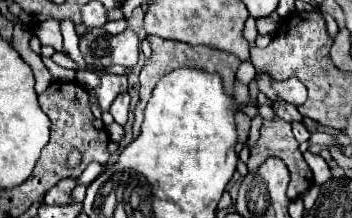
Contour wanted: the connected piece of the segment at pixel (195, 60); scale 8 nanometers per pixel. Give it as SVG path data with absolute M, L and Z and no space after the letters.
M147 36L151 48L153 48L153 56L149 60L145 60L145 66L141 70L141 88L139 88L139 102L135 106L134 122L133 122L133 140L137 138L139 134L139 128L141 128L141 122L143 122L143 110L151 98L151 92L155 88L155 84L165 76L169 74L171 70L175 68L181 68L181 66L199 66L199 68L207 68L207 72L219 72L223 76L223 84L227 88L227 92L233 94L233 80L235 80L235 74L237 74L237 68L239 68L239 58L231 52L223 52L223 50L217 50L217 48L207 48L207 46L189 46L189 44L183 44L183 42L175 42L175 40L165 40L165 38L159 38L159 36Z

